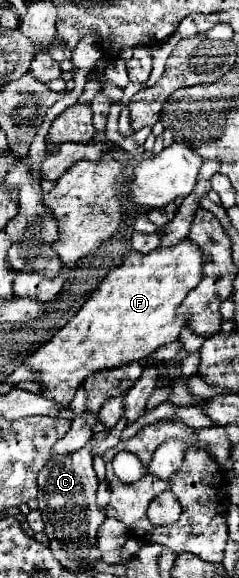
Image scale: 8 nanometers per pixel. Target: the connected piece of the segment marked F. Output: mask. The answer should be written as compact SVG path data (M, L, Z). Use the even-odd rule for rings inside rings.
M189 238L177 246L157 248L149 254L131 250L121 266L113 268L63 328L43 346L35 350L23 364L35 374L47 398L67 406L75 388L95 370L131 364L147 358L161 346L179 340L181 328L187 324L185 314L177 314L183 298L203 278L203 250Z

